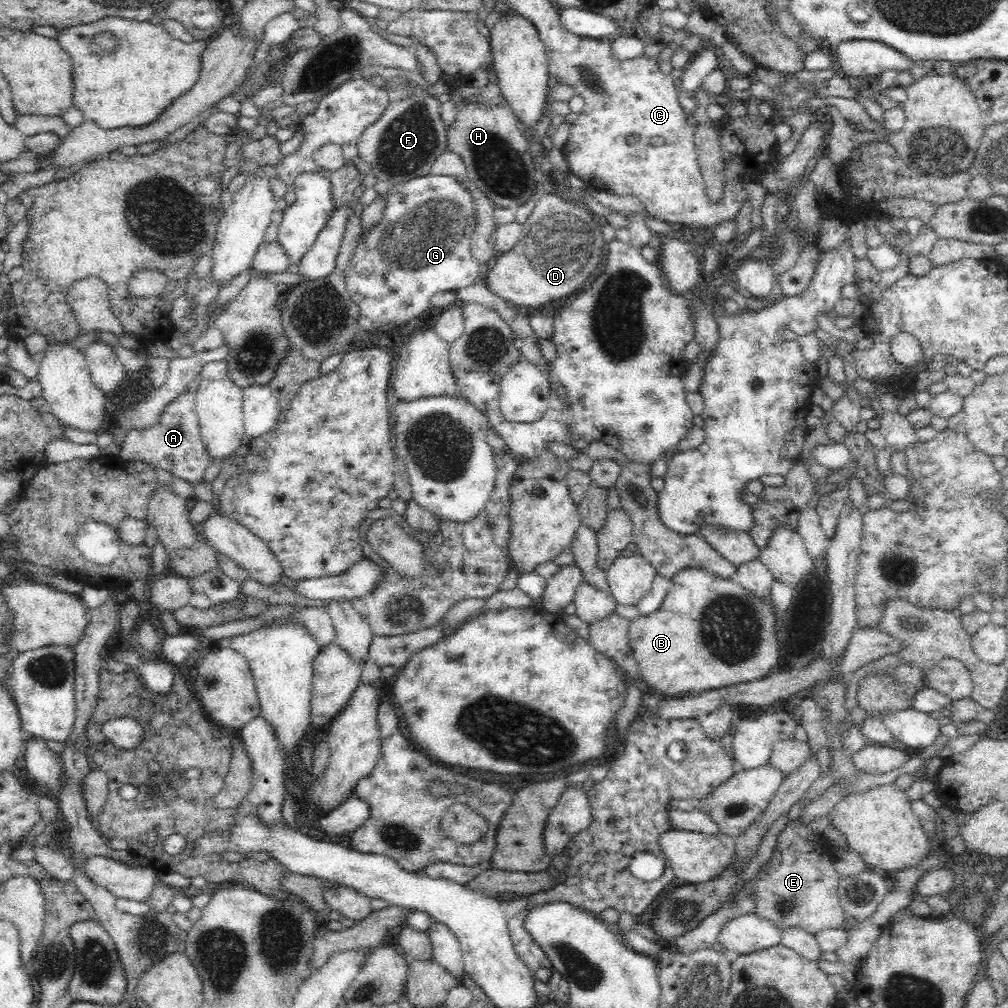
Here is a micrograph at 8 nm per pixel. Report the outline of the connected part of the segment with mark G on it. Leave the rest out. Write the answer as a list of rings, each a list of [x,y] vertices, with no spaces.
[[[430,174],[417,176],[416,178],[412,178],[412,180],[408,180],[408,182],[398,184],[395,194],[392,194],[387,200],[387,206],[384,208],[384,216],[376,223],[376,226],[373,226],[359,239],[357,246],[354,248],[353,256],[344,267],[344,280],[346,281],[347,290],[354,303],[358,305],[360,314],[366,316],[366,318],[370,318],[373,326],[377,329],[392,323],[399,325],[400,323],[409,322],[410,320],[431,317],[433,311],[429,302],[432,295],[442,290],[453,291],[466,288],[466,286],[470,286],[472,283],[479,281],[481,276],[480,265],[476,262],[476,259],[474,259],[471,253],[471,238],[477,225],[477,218],[476,199],[472,197],[472,193],[457,177]]]

